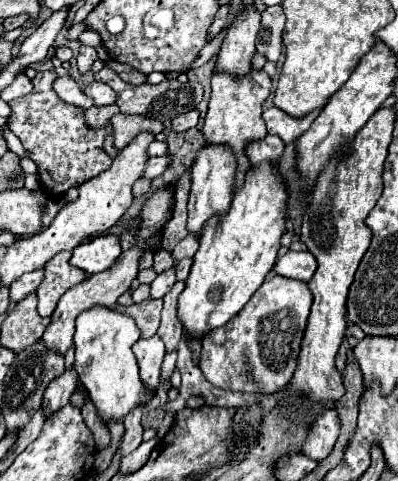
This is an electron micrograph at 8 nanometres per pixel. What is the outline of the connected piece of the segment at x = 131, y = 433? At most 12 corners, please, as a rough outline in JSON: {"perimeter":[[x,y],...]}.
{"perimeter":[[143,405],[123,419],[119,447],[127,457],[141,445]]}

